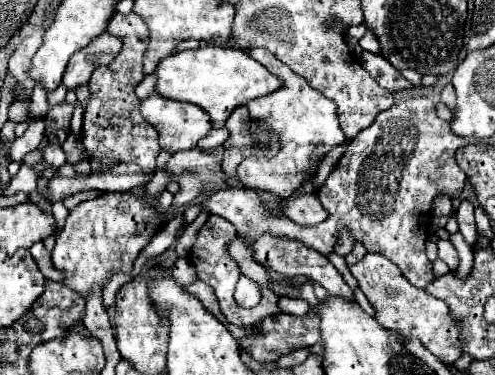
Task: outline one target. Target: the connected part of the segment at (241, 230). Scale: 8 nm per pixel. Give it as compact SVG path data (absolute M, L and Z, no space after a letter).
M419 95L399 99L391 109L379 113L373 125L363 129L349 143L345 155L339 161L339 167L331 171L325 185L317 191L317 197L329 213L327 221L323 221L321 225L299 227L293 225L293 221L287 217L273 217L269 215L267 207L261 205L259 195L249 189L219 191L205 199L201 207L231 221L239 237L246 243L269 231L277 237L299 239L321 255L329 255L333 251L337 227L343 225L359 243L365 245L369 253L385 255L401 269L407 281L423 289L433 279L433 265L425 255L431 203L437 195L449 195L449 191L451 199L461 195L467 175L457 165L455 151L475 141L477 139L473 137L457 137L449 129L449 121L437 117L435 103L429 97Z

